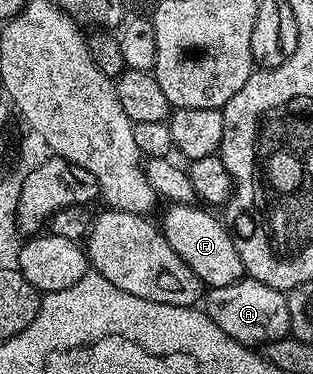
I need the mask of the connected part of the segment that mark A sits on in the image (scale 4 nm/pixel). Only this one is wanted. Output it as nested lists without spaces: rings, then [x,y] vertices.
[[[246,276],[228,286],[213,286],[205,294],[205,312],[233,340],[244,346],[262,348],[268,342],[281,340],[291,334],[289,320],[289,304],[287,294],[281,290],[269,288],[269,284],[261,284]]]

